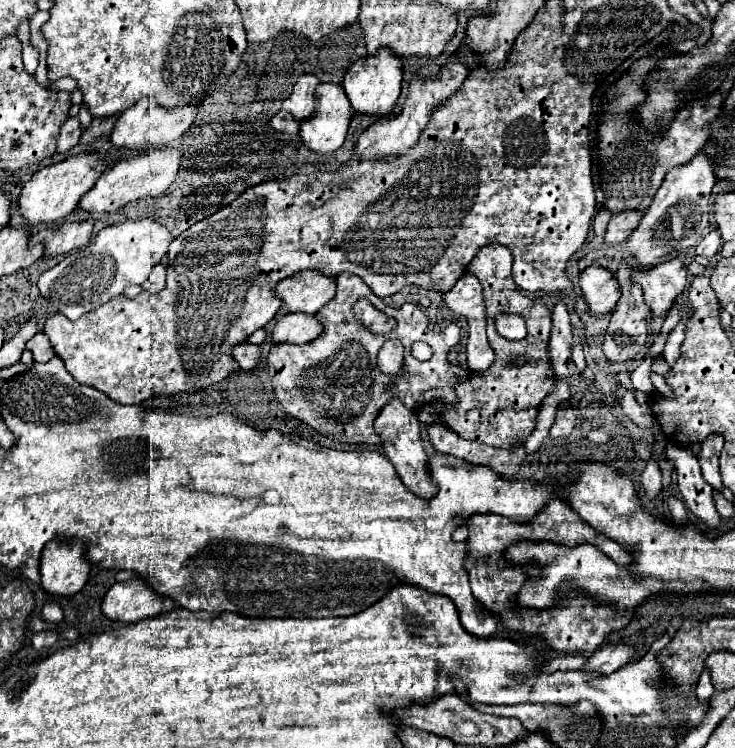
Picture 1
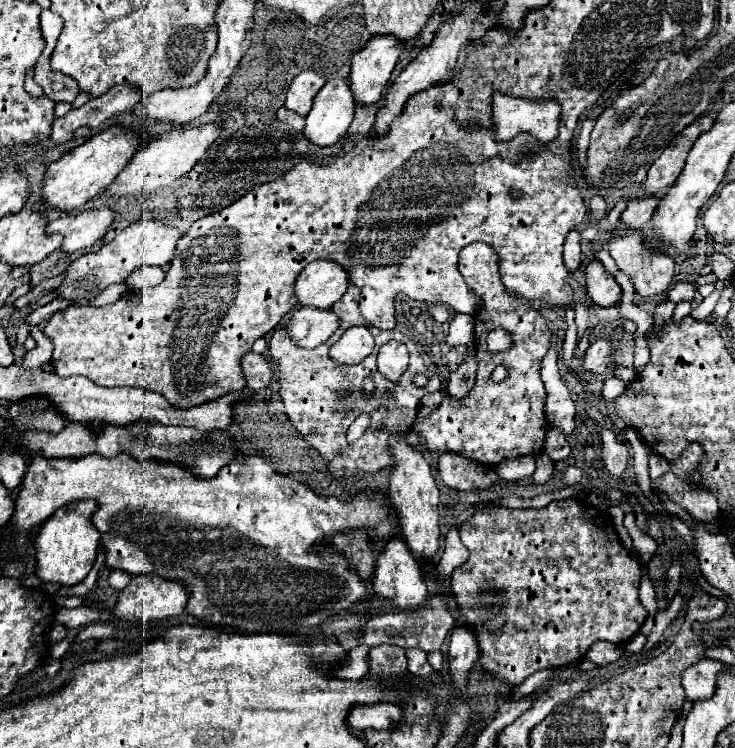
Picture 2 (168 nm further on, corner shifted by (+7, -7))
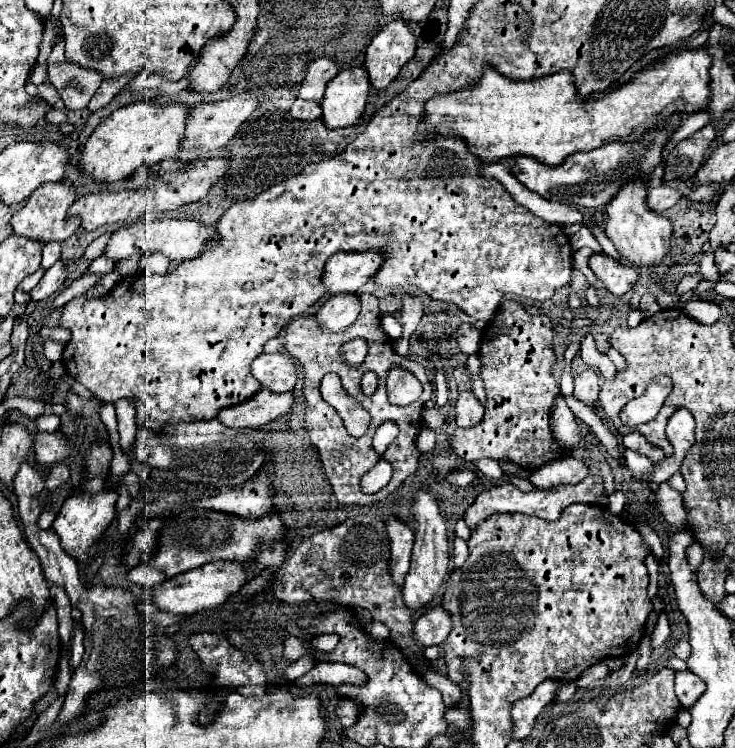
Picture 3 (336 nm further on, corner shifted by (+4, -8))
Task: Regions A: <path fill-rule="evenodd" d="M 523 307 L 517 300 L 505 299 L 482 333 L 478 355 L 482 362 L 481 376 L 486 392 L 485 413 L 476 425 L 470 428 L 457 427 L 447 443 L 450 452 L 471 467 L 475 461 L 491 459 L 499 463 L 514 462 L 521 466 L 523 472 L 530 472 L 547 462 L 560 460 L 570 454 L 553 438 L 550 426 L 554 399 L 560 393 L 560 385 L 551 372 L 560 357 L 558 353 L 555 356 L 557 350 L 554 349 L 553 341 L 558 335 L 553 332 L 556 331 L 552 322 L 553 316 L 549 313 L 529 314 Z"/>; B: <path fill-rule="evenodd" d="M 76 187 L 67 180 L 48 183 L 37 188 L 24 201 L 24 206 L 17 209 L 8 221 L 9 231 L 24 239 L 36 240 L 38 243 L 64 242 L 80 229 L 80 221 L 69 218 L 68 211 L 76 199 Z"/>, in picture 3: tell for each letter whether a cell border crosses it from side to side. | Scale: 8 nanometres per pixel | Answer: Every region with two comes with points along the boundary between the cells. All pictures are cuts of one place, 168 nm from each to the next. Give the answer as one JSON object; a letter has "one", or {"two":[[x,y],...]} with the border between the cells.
{"A":"one","B":"one"}

